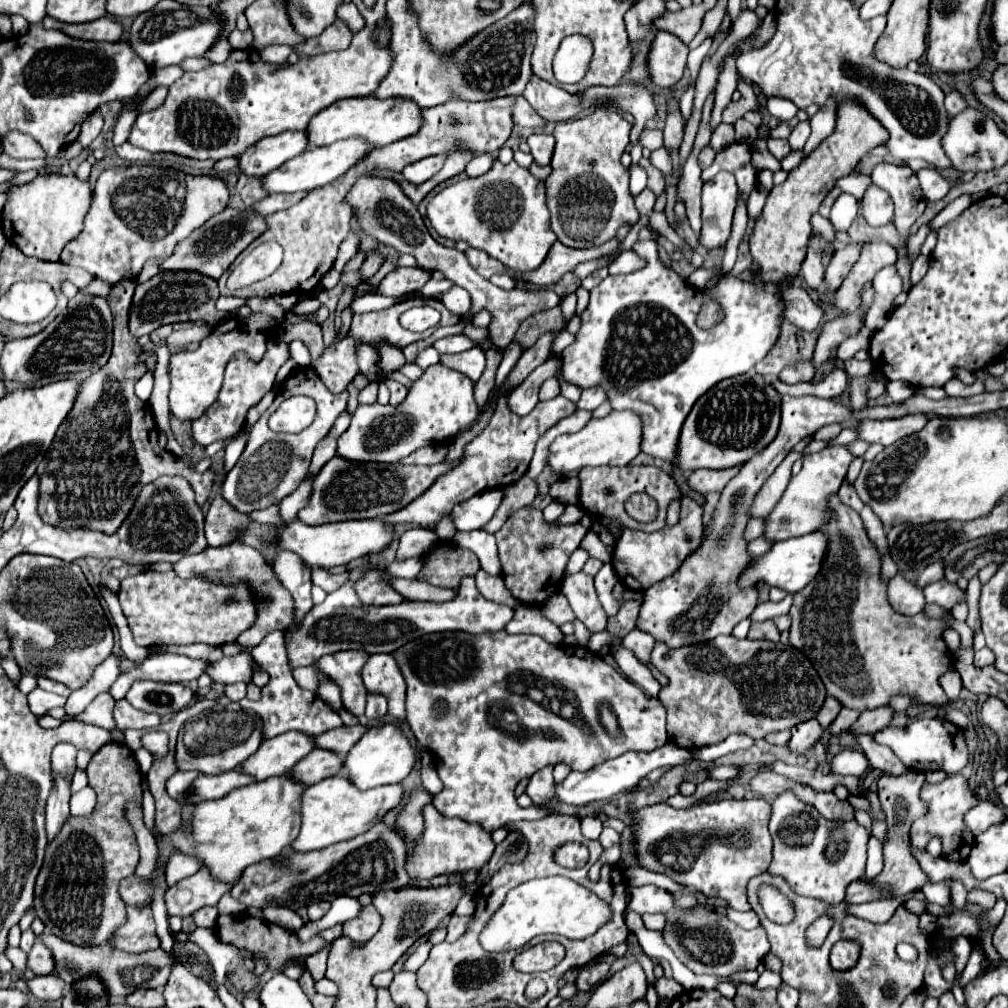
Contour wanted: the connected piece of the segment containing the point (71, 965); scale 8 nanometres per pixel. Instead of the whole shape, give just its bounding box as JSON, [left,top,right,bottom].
[44,936,198,1000]

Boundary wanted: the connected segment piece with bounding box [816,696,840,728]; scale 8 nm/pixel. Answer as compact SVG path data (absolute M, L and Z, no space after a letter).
M828 696L828 698L826 698L826 706L822 706L822 710L818 712L816 720L818 720L824 728L828 728L828 726L834 722L834 718L836 718L838 710L840 710L838 702L834 702L834 698L830 698L830 696Z

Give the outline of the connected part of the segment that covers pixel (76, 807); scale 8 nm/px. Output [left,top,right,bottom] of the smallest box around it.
[70,786,96,816]

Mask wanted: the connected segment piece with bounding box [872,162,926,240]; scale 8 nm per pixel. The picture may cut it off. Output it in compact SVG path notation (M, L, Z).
M880 162L872 170L872 182L886 190L894 200L894 226L902 240L908 240L910 226L924 212L926 200L922 196L916 174L908 166Z

